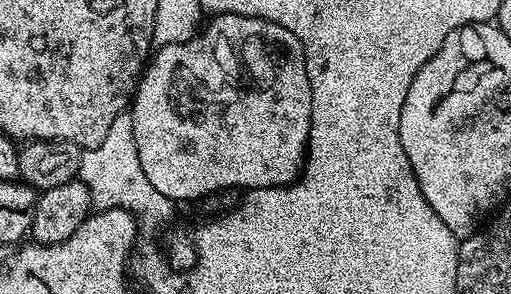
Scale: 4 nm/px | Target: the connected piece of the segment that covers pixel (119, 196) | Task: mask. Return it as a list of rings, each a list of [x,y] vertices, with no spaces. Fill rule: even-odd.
[[[114,122],[114,126],[108,128],[108,136],[104,136],[100,144],[83,149],[80,180],[88,188],[91,203],[95,207],[125,208],[143,227],[162,226],[173,216],[175,203],[146,182],[144,168],[134,170],[137,154],[136,140],[126,138],[126,122]]]

